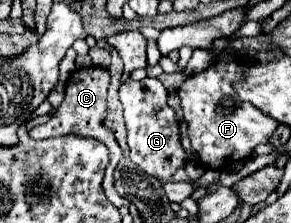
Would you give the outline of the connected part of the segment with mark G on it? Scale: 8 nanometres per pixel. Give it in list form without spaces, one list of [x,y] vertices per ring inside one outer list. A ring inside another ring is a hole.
[[[145,77],[141,81],[129,79],[121,85],[119,99],[125,107],[131,161],[147,175],[153,175],[159,181],[169,181],[171,175],[185,165],[187,153],[183,151],[179,141],[179,123],[175,119],[175,111],[167,105],[167,89],[161,85],[159,79],[151,77]]]

